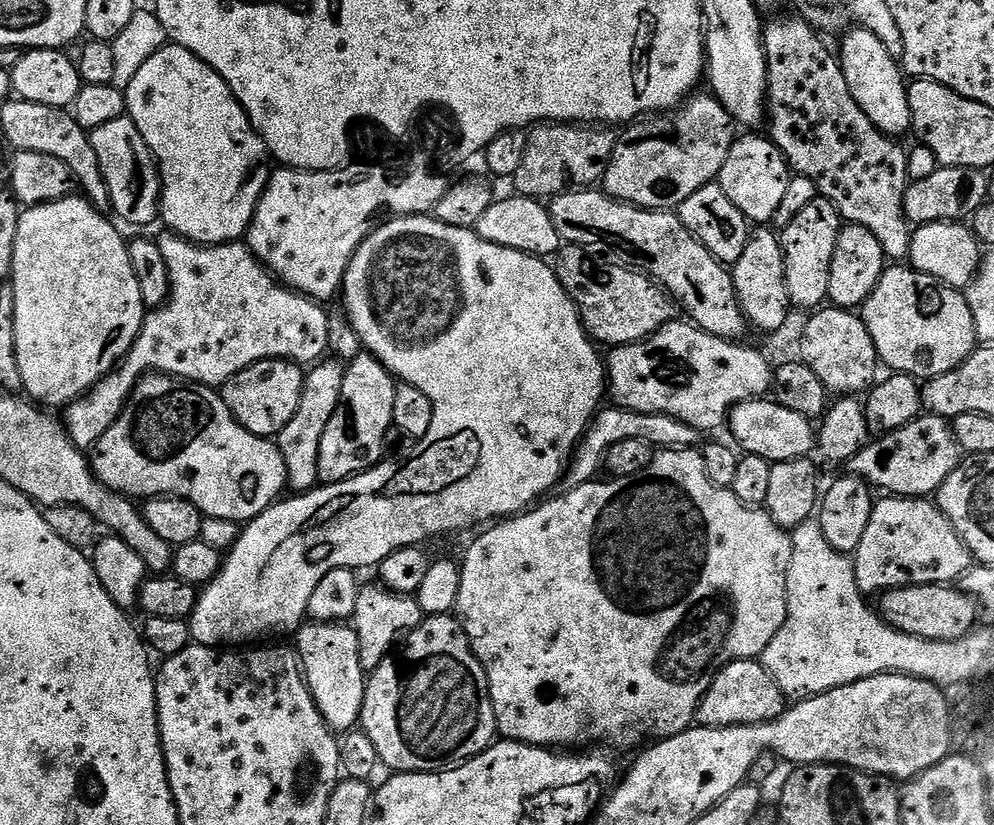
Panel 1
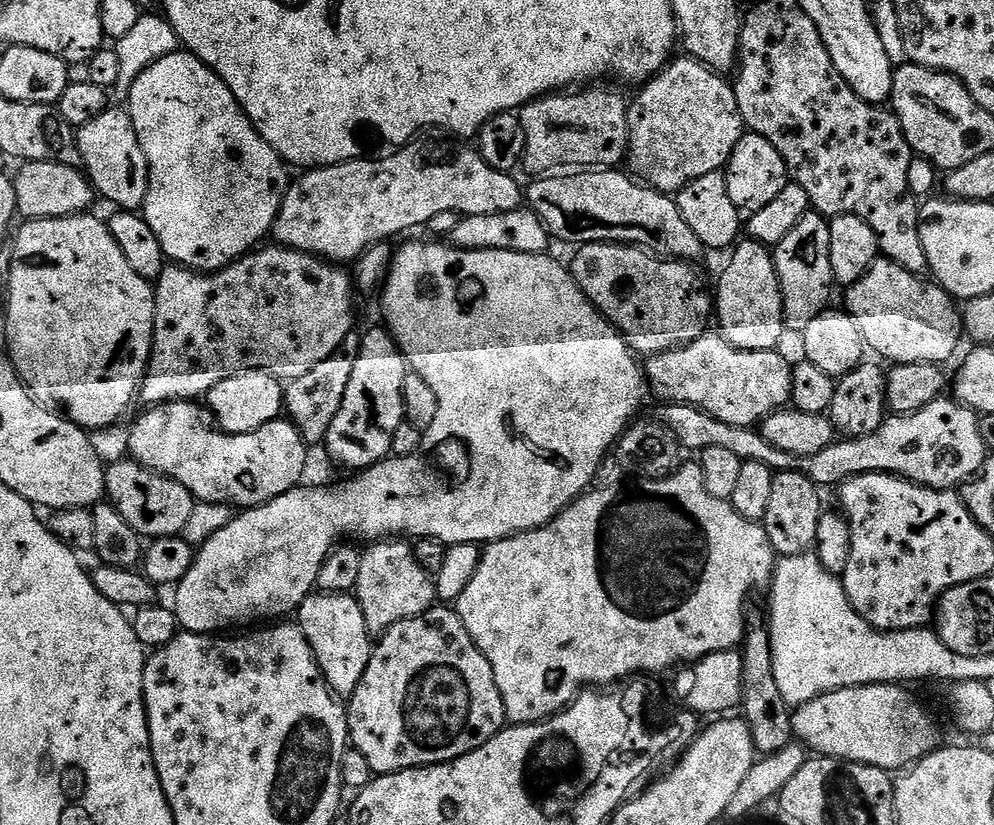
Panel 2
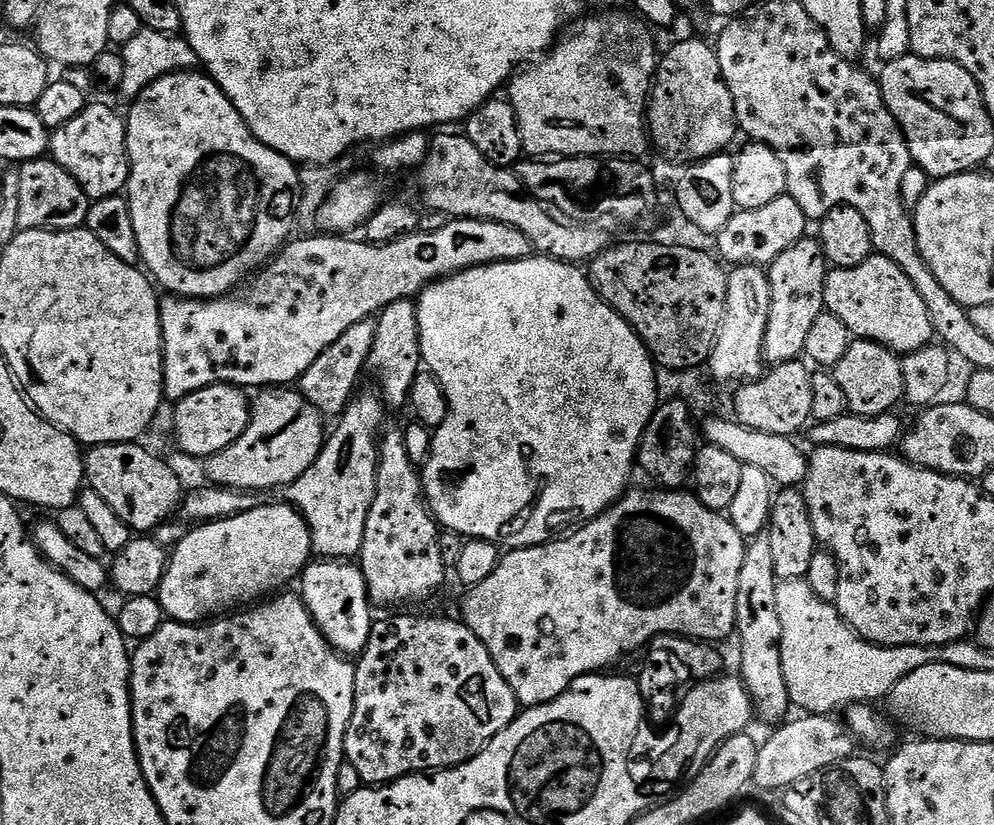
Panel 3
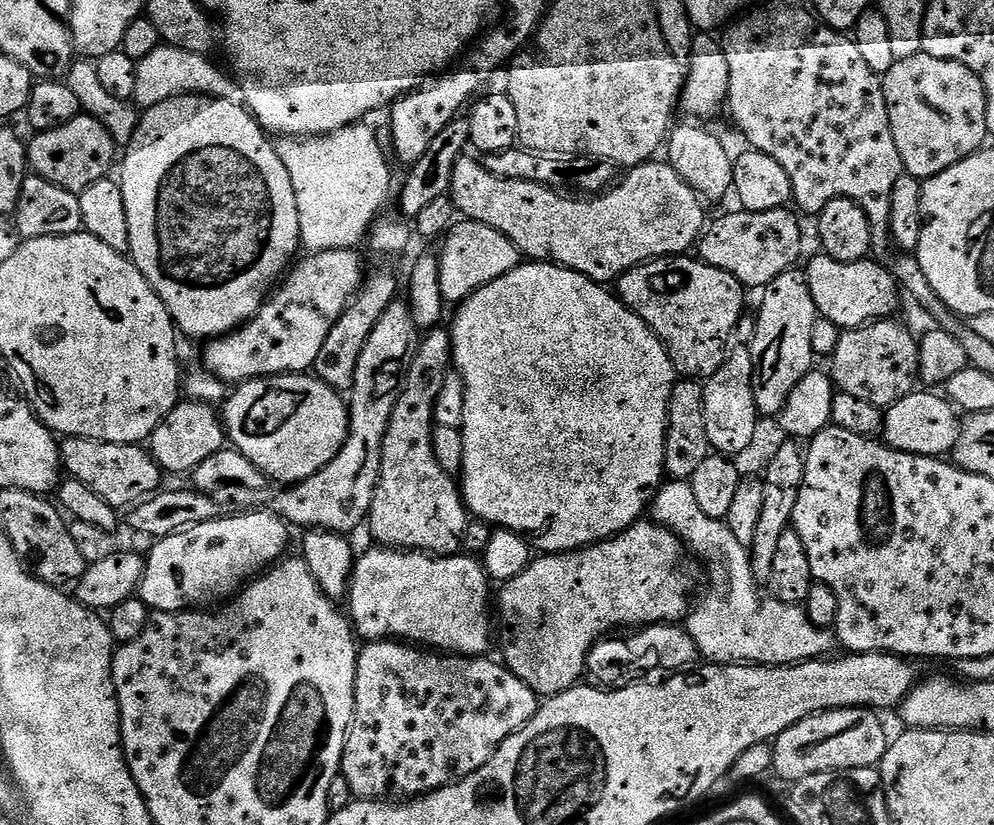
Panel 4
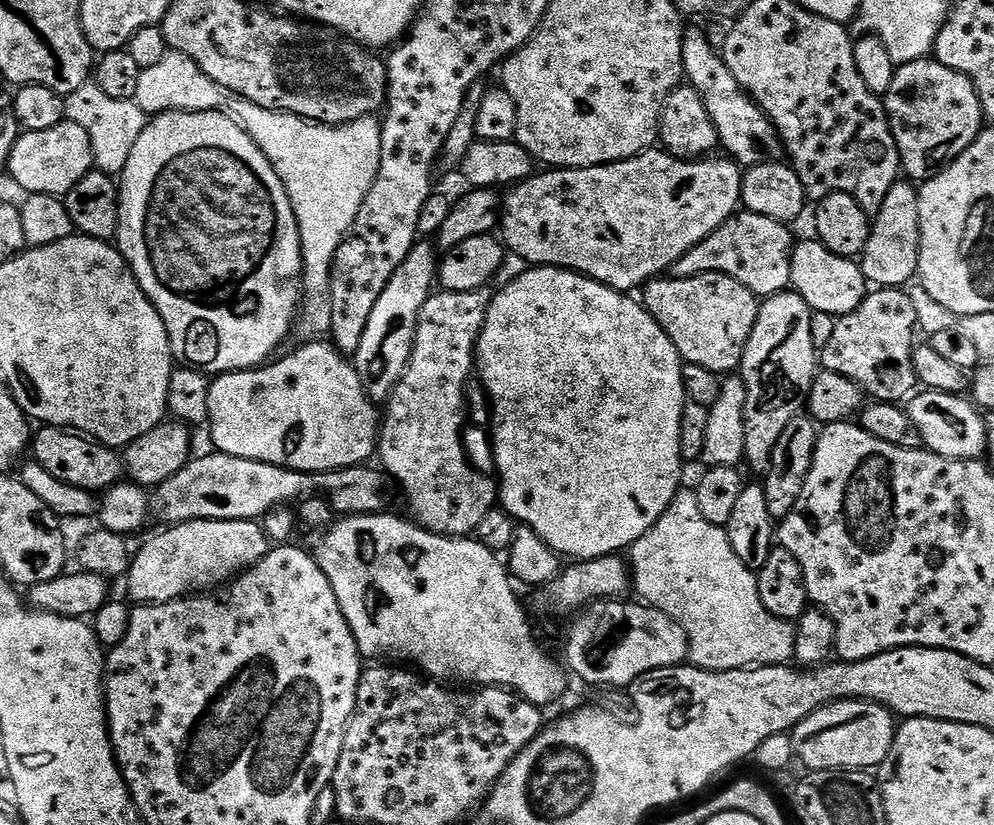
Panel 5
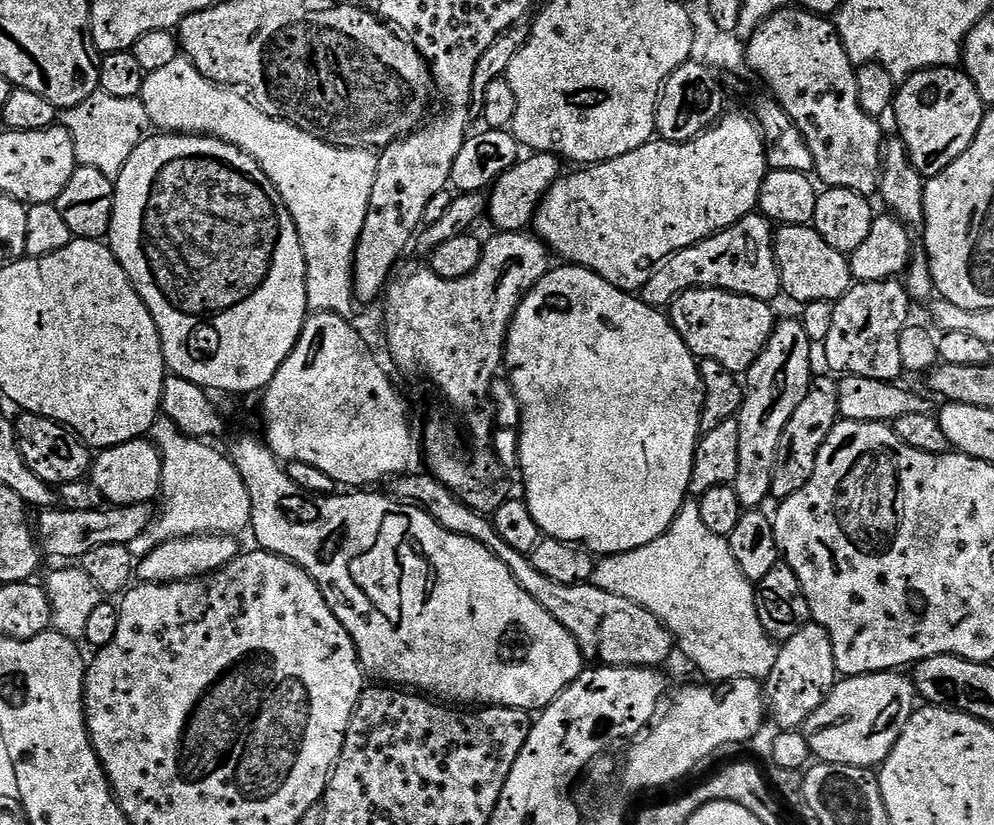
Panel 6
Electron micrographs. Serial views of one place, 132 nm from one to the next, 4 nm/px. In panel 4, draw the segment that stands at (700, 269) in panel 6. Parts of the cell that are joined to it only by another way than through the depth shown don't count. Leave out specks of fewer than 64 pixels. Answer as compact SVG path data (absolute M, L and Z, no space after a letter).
M787 207L761 212L735 211L707 225L698 241L699 259L718 270L726 270L726 274L734 274L734 278L738 278L738 282L744 285L745 289L763 290L770 282L774 282L774 278L778 278L778 274L791 272L797 267L796 259L800 256L800 224L796 221L797 213Z

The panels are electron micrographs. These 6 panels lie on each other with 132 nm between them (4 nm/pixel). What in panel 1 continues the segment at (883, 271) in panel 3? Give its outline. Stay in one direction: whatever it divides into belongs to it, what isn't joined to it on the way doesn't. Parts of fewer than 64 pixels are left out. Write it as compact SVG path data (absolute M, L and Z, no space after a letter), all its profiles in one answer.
M911 266L885 267L878 286L862 306L862 319L876 347L876 355L892 367L891 371L905 376L915 376L921 381L946 374L960 365L970 353L976 351L978 341L968 297L961 289L951 288Z

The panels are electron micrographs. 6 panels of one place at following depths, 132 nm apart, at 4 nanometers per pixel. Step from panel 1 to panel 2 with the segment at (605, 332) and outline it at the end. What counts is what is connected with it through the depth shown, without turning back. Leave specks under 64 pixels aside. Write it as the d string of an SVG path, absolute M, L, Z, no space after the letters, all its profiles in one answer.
M586 244L575 252L570 271L576 285L623 336L633 353L651 358L659 352L685 348L709 331L714 300L691 263L665 260L643 248L622 244Z

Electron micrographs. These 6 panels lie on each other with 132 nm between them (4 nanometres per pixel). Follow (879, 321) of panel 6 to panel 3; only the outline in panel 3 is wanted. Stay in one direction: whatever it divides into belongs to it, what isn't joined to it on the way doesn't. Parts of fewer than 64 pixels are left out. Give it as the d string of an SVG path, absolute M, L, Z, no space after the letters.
M853 339L842 362L836 364L834 375L842 394L846 394L851 415L887 416L896 403L904 400L901 357L873 340Z

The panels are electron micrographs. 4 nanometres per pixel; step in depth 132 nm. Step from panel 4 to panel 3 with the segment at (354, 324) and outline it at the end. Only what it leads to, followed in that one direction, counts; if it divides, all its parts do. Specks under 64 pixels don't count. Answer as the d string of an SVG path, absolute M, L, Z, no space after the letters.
M369 318L350 326L342 338L337 338L332 345L326 346L318 358L314 358L312 365L300 375L298 390L310 406L314 406L325 418L339 418L343 416L348 404L357 391L356 383L360 375L365 375L366 365L370 358L370 350L374 348L374 334L376 333L376 320Z

